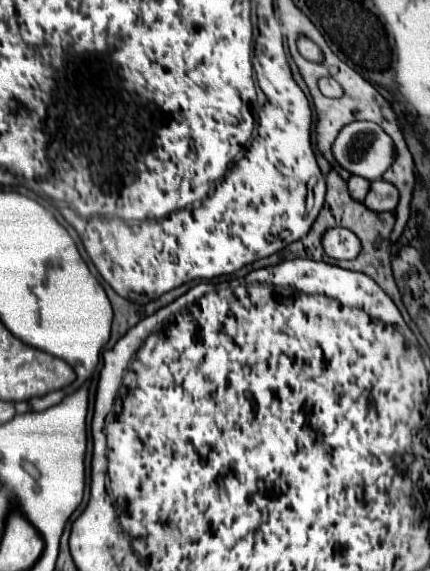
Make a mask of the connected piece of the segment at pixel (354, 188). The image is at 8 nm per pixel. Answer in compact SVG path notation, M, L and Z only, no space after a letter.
M352 176L346 182L346 186L348 186L348 194L354 194L356 200L362 200L366 196L366 192L368 192L368 180L358 180L356 176Z

